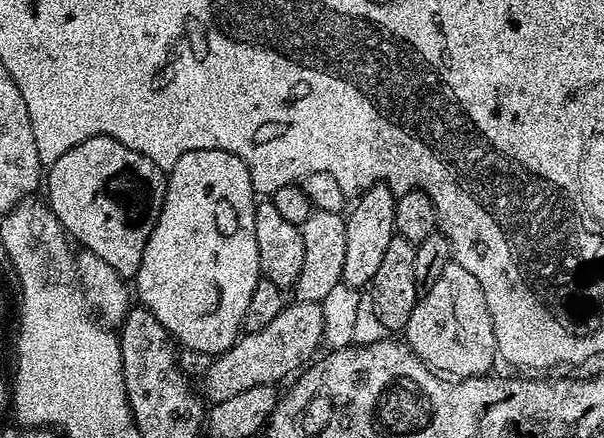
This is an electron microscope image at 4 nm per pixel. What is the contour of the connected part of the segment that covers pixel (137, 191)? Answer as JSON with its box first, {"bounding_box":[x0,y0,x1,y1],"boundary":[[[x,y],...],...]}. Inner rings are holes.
{"bounding_box":[45,136,167,278],"boundary":[[[108,136],[85,138],[85,142],[61,154],[61,158],[54,160],[46,169],[45,192],[46,188],[47,207],[76,245],[83,244],[79,246],[107,262],[119,276],[133,278],[137,274],[149,234],[153,234],[153,226],[157,226],[157,218],[165,202],[167,177],[157,162],[145,158],[145,154],[137,154],[137,150],[129,150],[129,146]]]}

